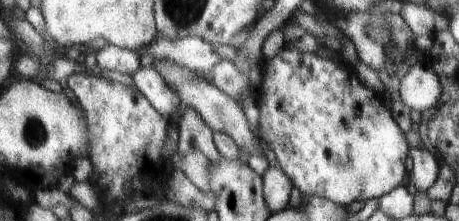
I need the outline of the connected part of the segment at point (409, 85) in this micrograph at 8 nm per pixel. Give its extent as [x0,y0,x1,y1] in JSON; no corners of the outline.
[400,64,442,110]

